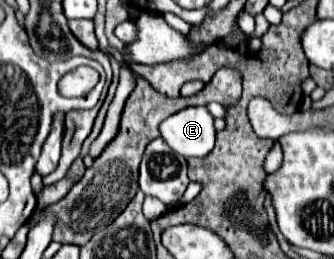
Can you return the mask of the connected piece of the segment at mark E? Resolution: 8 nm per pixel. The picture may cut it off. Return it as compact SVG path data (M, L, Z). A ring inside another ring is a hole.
M187 107L161 123L161 137L183 157L205 157L215 145L213 115L207 107Z

